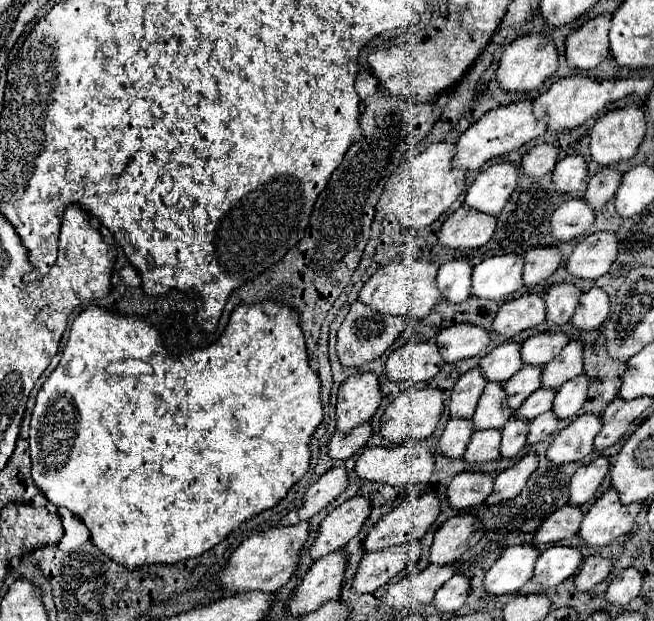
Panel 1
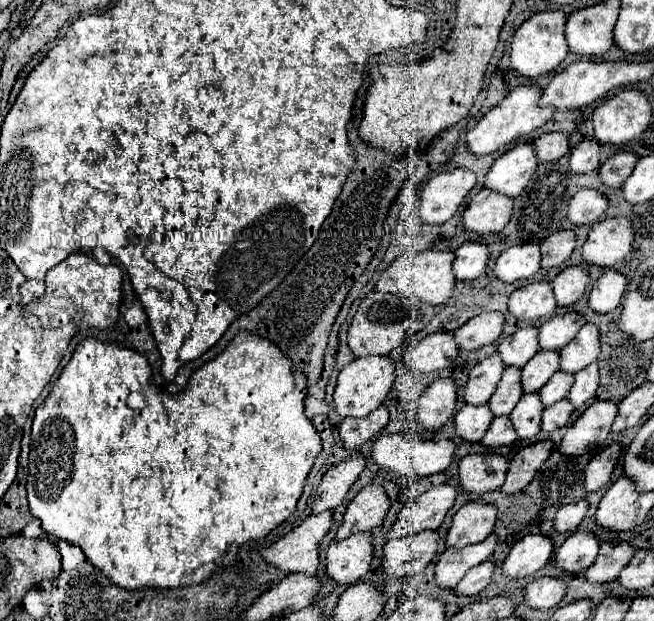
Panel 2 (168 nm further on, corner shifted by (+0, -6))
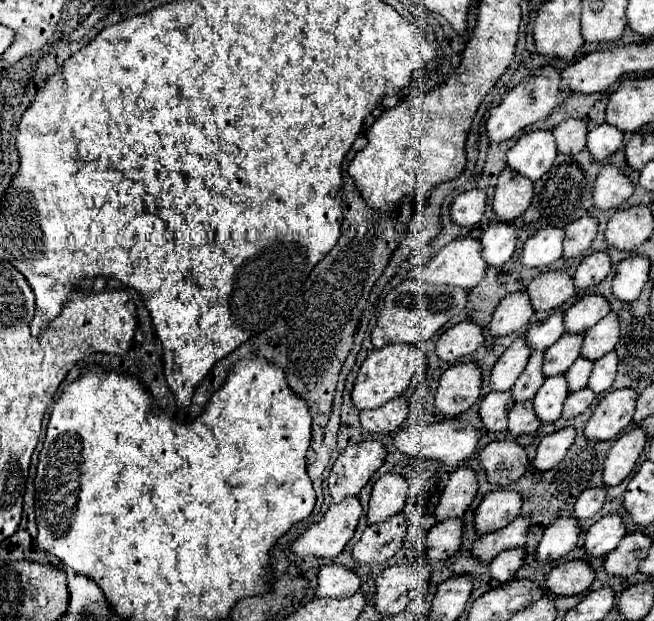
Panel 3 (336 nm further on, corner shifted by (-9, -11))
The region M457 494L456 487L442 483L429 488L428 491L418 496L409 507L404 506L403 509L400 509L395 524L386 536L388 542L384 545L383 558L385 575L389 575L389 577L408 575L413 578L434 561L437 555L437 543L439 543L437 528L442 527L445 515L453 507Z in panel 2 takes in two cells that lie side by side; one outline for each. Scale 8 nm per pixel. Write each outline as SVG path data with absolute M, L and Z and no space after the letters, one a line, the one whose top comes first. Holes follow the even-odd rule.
M445 483L429 488L409 507L400 509L395 524L388 531L387 540L442 527L445 515L453 507L457 494L456 487Z
M437 530L419 531L388 541L384 545L383 573L389 577L415 577L436 558L437 543Z

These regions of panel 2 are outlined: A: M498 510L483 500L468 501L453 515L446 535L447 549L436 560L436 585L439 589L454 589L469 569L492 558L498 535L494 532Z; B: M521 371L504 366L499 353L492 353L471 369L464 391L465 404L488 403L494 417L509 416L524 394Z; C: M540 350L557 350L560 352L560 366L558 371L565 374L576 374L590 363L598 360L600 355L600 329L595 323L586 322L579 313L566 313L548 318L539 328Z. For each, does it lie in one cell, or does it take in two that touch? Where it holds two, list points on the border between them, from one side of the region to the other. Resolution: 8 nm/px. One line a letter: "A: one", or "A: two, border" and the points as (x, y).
A: two, border (493, 532), (483, 540), (473, 544), (449, 546), (447, 548)
B: two, border (506, 367), (496, 385), (488, 402)
C: two, border (585, 321), (578, 333), (559, 351)

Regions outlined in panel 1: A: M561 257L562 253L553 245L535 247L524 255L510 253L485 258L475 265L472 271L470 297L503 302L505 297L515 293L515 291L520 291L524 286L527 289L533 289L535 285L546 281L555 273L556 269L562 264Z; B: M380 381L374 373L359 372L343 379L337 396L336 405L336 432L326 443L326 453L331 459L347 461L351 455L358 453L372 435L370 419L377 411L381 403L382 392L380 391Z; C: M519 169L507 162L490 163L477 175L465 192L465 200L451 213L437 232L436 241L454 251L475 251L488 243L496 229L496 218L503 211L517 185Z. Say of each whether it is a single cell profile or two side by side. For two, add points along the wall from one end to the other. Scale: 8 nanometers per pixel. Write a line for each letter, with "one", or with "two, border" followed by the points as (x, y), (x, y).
A: two, border (524, 255), (522, 266), (522, 283), (524, 285)
B: two, border (369, 422), (359, 424), (346, 434), (336, 432)
C: two, border (462, 206), (470, 207), (496, 217)

